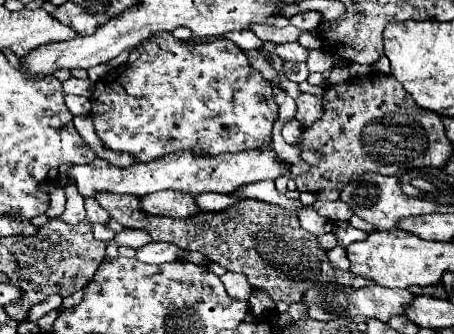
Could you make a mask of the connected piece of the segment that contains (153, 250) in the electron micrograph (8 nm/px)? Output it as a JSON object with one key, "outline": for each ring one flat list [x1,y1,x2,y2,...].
{"outline":[[147,243,137,249,137,259,149,265,161,265,161,263,173,263,181,261,185,257,185,251,175,247,173,243]]}

